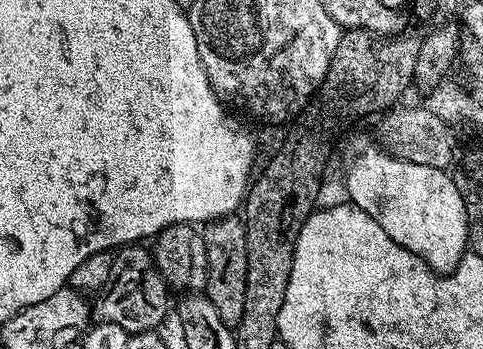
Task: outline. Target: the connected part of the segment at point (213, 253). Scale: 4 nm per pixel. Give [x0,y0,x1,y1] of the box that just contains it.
[203,215,247,330]

